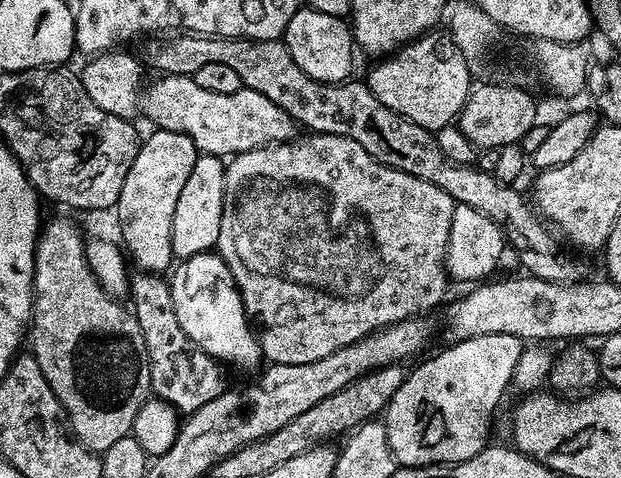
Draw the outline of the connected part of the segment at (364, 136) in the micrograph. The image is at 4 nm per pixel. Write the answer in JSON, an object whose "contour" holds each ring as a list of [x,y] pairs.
{"contour":[[[172,34],[167,38],[149,40],[152,41],[145,46],[145,57],[143,56],[149,69],[157,68],[157,73],[169,76],[195,77],[196,72],[202,70],[202,66],[207,66],[207,64],[213,62],[230,66],[237,72],[238,78],[242,78],[245,88],[258,90],[258,94],[270,98],[270,102],[274,102],[274,106],[282,106],[282,110],[286,110],[286,114],[290,114],[290,118],[295,120],[297,125],[304,127],[305,124],[308,127],[305,129],[309,133],[325,132],[342,138],[350,138],[354,142],[358,142],[358,146],[362,146],[362,150],[366,150],[366,154],[378,158],[378,162],[382,162],[394,170],[414,174],[414,178],[422,178],[426,182],[438,186],[438,190],[446,190],[446,194],[450,194],[450,198],[457,204],[470,206],[473,210],[478,210],[478,214],[486,214],[486,218],[490,218],[490,222],[494,222],[502,230],[507,247],[511,251],[512,248],[516,251],[516,256],[520,259],[521,266],[524,267],[521,269],[527,275],[537,276],[543,280],[558,282],[559,284],[574,284],[587,277],[584,276],[588,272],[587,266],[582,261],[575,260],[571,256],[571,254],[573,255],[571,251],[568,251],[569,253],[560,252],[559,246],[556,245],[556,240],[558,241],[557,233],[553,231],[548,221],[540,215],[534,207],[533,201],[525,193],[524,197],[519,192],[519,187],[503,184],[491,171],[483,172],[480,166],[450,162],[446,158],[446,154],[442,154],[442,150],[438,150],[438,142],[431,131],[423,129],[422,126],[415,125],[406,117],[398,115],[394,110],[390,110],[389,106],[384,106],[368,88],[367,83],[323,84],[314,78],[310,78],[310,74],[303,72],[298,66],[298,62],[294,62],[294,58],[290,58],[290,50],[284,45],[283,39],[243,40],[241,36]]]}

